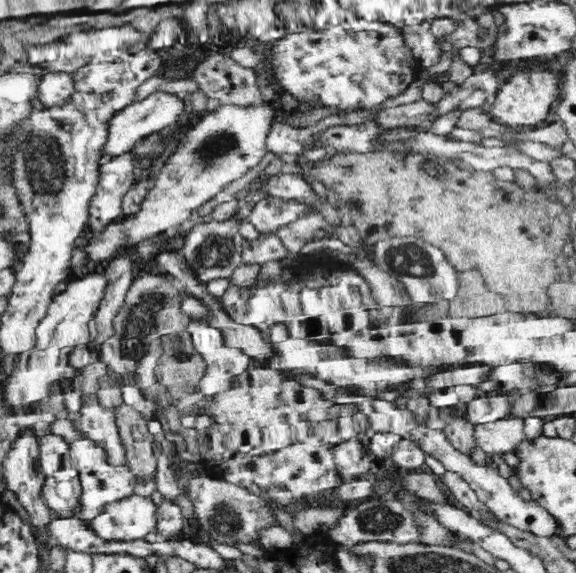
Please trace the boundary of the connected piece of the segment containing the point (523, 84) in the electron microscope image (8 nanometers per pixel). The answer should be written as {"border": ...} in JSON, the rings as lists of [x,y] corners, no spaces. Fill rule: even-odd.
{"border":[[[525,69],[522,72],[513,72],[512,77],[494,95],[495,101],[489,115],[496,123],[513,129],[539,126],[547,120],[547,112],[558,94],[559,82],[553,72],[547,70]]]}

